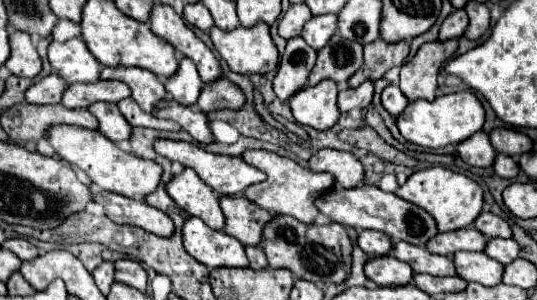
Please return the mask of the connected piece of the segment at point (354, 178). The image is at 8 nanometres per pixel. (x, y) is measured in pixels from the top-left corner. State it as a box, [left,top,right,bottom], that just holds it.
[308,149,364,189]

